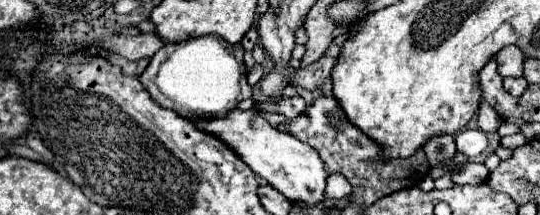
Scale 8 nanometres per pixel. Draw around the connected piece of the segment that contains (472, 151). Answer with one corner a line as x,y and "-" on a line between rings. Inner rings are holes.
465,129
457,133
457,151
465,153
467,157
479,155
487,147
487,137
479,129

